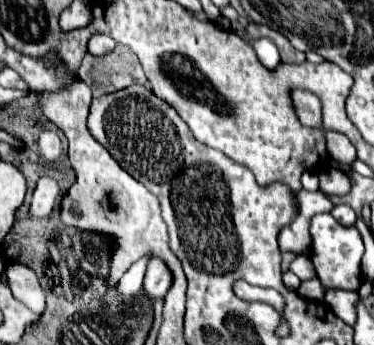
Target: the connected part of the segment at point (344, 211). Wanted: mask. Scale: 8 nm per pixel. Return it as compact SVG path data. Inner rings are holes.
M338 205L332 209L332 217L336 217L336 221L340 221L342 225L354 225L356 221L356 213L350 205Z

